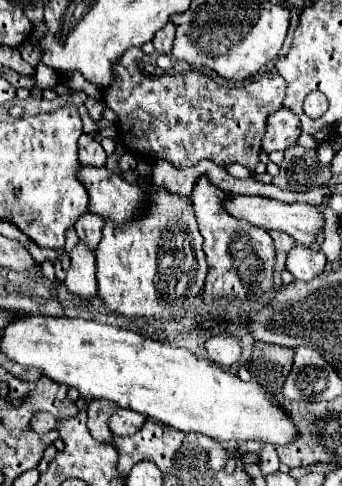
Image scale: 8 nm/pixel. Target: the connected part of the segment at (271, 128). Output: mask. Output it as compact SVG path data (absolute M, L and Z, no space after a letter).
M278 109L276 115L268 115L268 135L264 135L262 149L270 151L284 151L284 147L292 147L300 135L300 119L292 115L288 109Z

